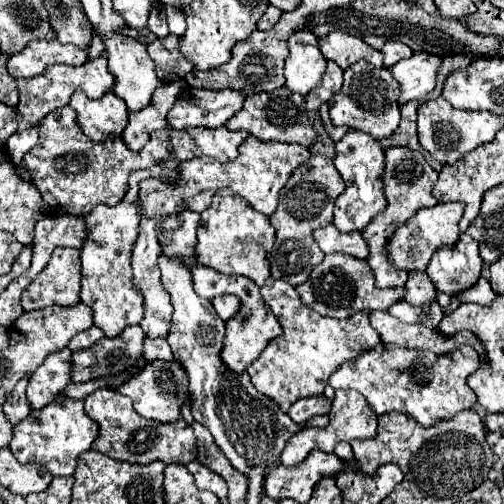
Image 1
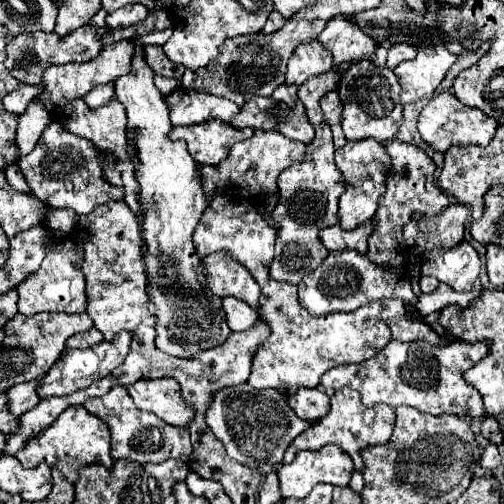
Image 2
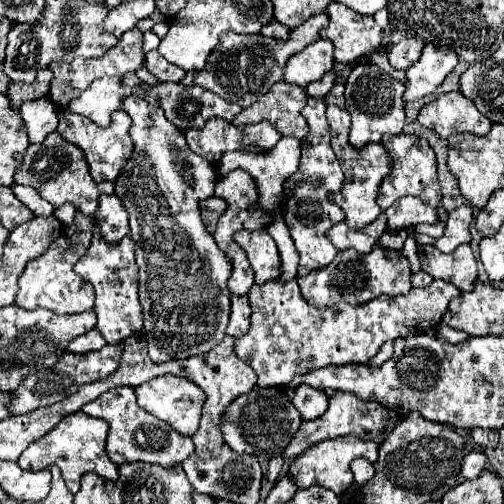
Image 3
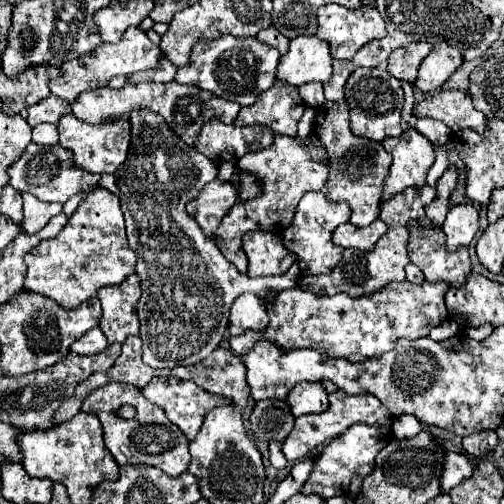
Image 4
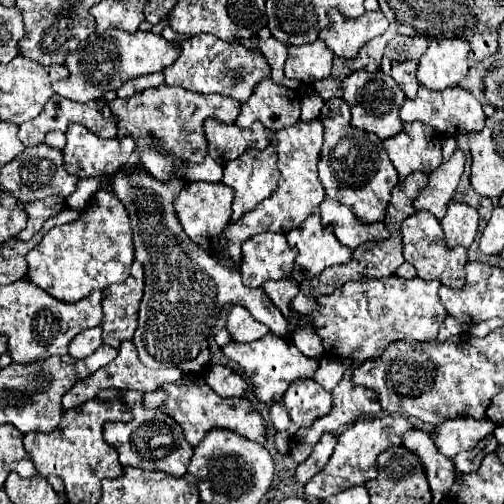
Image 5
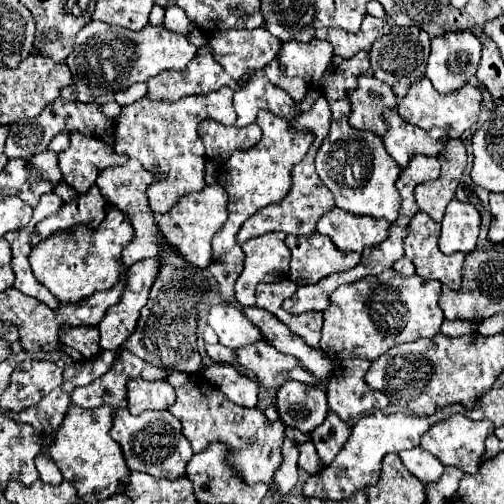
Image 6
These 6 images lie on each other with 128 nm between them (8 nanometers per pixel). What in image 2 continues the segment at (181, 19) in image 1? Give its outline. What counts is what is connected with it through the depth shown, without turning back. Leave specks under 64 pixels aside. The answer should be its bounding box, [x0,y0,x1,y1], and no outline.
[116,28,228,358]

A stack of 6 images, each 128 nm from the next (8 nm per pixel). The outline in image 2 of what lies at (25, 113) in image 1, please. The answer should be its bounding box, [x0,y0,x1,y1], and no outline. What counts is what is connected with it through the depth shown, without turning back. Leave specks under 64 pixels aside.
[38,40,134,112]

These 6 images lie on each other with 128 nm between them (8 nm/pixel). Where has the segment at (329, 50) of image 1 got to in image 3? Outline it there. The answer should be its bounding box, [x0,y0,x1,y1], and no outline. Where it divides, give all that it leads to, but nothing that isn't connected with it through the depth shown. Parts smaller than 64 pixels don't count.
[320,2,382,62]

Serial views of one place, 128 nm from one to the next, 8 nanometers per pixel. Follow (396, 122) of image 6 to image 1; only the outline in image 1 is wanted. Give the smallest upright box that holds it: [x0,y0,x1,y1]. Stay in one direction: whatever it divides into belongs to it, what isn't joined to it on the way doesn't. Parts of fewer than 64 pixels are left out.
[362,146,438,288]

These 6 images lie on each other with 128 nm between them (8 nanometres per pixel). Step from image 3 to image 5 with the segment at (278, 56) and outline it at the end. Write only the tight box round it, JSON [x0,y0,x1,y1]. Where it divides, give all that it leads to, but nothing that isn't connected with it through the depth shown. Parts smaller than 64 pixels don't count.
[164,34,270,102]

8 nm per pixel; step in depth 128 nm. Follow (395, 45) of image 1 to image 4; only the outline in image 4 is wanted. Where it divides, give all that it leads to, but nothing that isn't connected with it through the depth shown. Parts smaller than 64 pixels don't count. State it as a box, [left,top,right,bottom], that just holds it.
[388,42,432,84]

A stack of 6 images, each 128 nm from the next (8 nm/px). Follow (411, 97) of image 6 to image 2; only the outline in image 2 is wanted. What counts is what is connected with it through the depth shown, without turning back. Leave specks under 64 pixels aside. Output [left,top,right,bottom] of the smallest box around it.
[418,92,498,152]

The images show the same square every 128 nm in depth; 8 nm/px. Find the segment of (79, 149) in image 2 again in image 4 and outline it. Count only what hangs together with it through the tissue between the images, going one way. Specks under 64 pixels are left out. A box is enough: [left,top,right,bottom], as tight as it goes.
[8,142,100,204]

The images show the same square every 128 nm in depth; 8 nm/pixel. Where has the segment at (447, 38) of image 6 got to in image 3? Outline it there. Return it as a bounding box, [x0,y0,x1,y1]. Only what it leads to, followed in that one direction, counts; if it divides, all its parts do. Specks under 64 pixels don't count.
[404,44,458,102]

